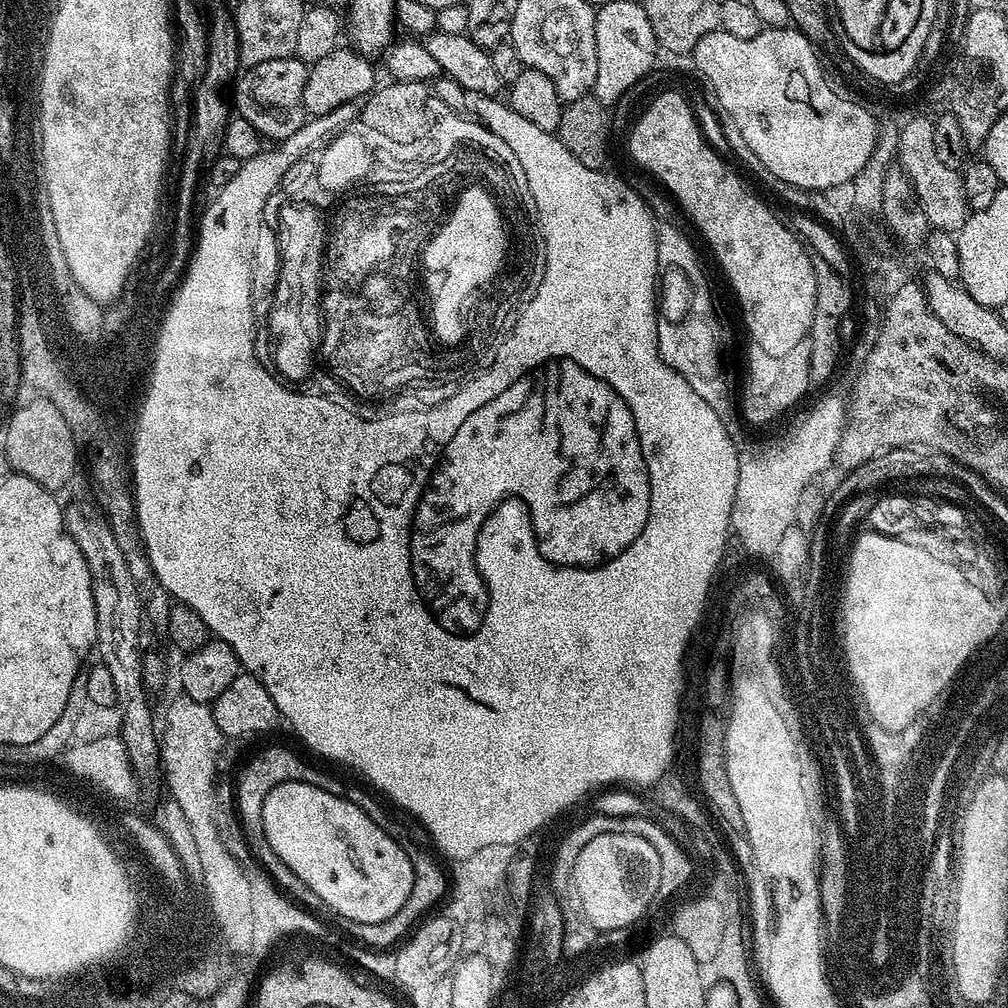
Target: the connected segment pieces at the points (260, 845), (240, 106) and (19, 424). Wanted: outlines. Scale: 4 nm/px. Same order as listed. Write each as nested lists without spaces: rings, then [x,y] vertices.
[[[264,748],[244,769],[240,772],[240,777],[236,780],[234,787],[234,807],[236,815],[240,821],[241,829],[244,833],[244,839],[248,846],[248,851],[261,864],[259,866],[296,904],[311,913],[317,913],[323,909],[321,899],[270,846],[270,842],[264,836],[264,823],[262,822],[262,806],[266,802],[266,794],[274,790],[274,786],[279,784],[289,784],[290,782],[302,782],[303,784],[314,784],[323,786],[329,790],[339,789],[340,780],[336,776],[331,776],[328,772],[323,772],[320,768],[315,768],[312,764],[307,764],[300,756],[295,756],[288,748]]]
[[[290,55],[286,58],[274,58],[270,62],[262,62],[253,68],[243,69],[234,84],[235,111],[242,118],[246,118],[246,122],[250,122],[250,126],[254,126],[254,130],[258,130],[261,137],[268,139],[269,136],[272,142],[290,138],[299,128],[305,127],[306,124],[302,94],[306,91],[308,70],[309,65],[297,60],[295,55]]]
[[[36,399],[34,402],[32,400],[24,402],[22,410],[12,410],[11,413],[14,416],[12,422],[14,426],[4,428],[4,440],[2,440],[9,467],[19,475],[30,477],[32,481],[38,482],[48,491],[58,492],[59,485],[66,480],[72,466],[72,444],[64,424],[60,424],[60,418],[54,416],[54,410],[48,408],[46,400],[38,402]]]

